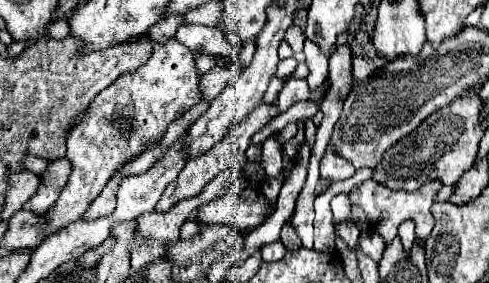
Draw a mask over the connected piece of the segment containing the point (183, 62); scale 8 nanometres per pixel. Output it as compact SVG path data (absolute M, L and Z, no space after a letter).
M146 34L144 38L152 44L152 56L148 62L136 68L136 72L118 76L106 90L102 90L86 108L80 124L68 134L66 158L72 162L72 174L64 192L48 212L46 236L64 228L68 222L82 218L106 186L108 178L112 178L114 170L136 158L146 146L164 138L168 124L204 98L200 90L202 74L196 70L196 54L182 46L174 36L164 44L154 42Z

